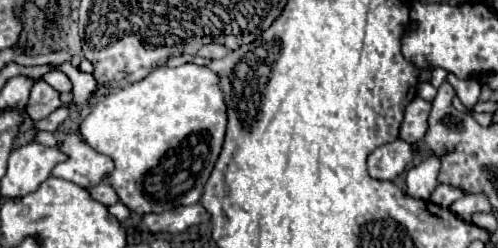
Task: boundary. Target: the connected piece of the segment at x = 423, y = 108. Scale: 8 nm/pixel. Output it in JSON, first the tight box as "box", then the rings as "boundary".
{"box":[399,96,431,144],"boundary":[[[417,96],[405,110],[405,120],[401,124],[399,138],[403,138],[409,144],[415,144],[417,140],[421,140],[427,132],[429,112],[431,112],[431,102]]]}

